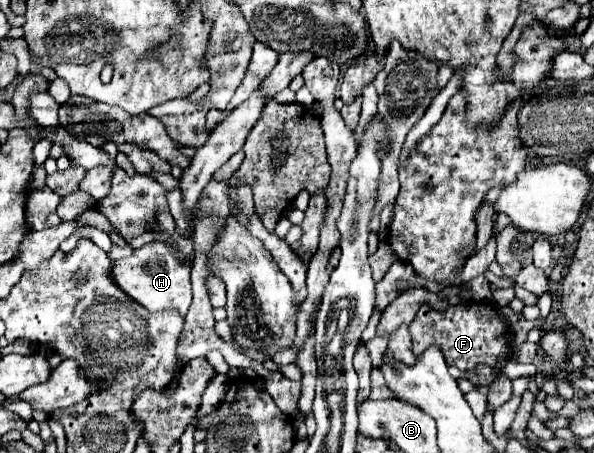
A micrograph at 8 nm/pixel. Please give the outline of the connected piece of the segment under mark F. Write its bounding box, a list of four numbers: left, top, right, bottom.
[409,302,509,370]

